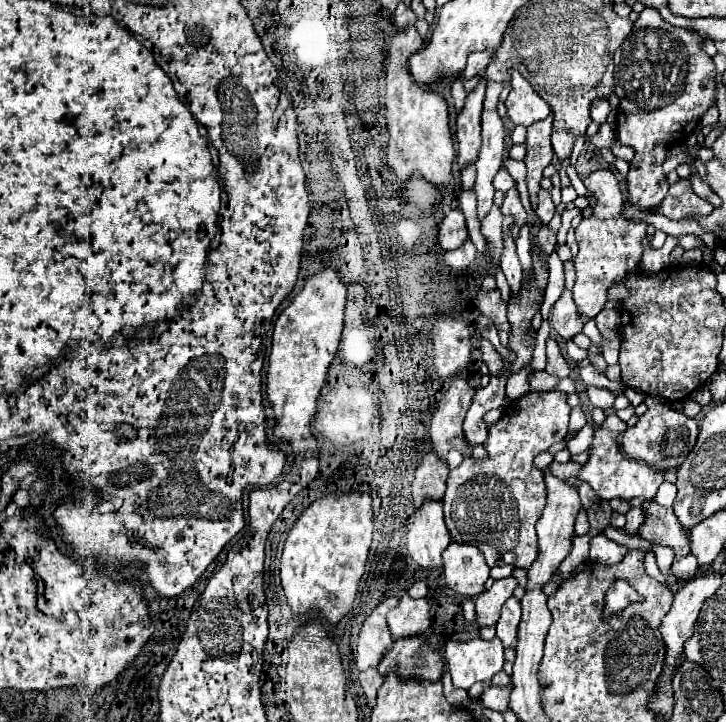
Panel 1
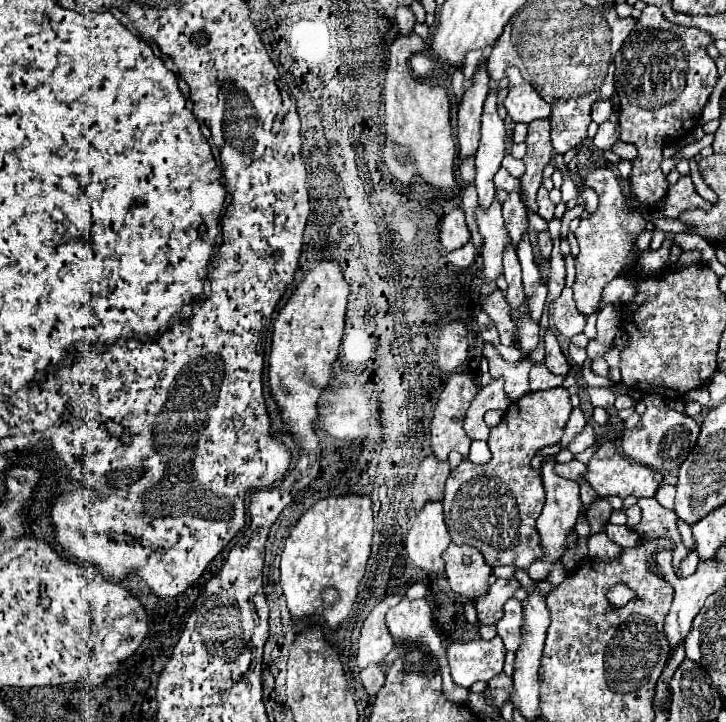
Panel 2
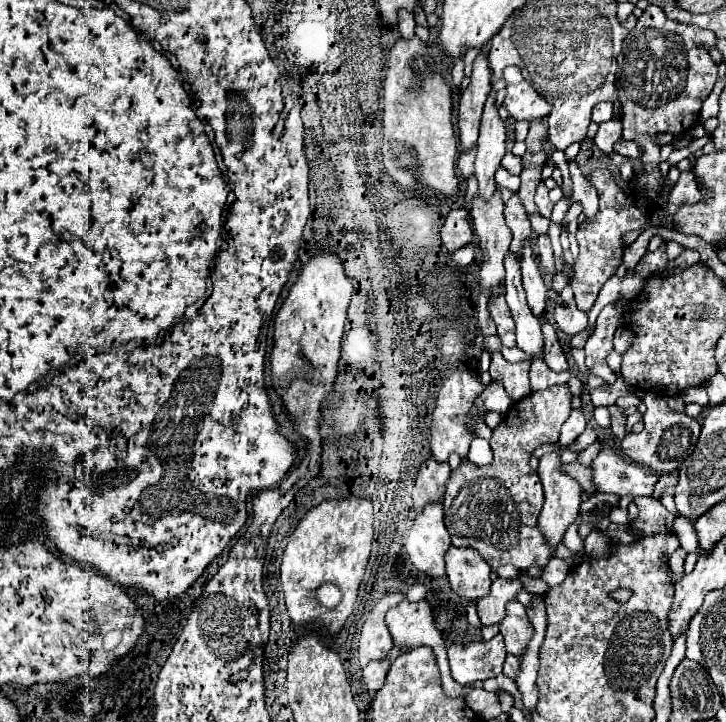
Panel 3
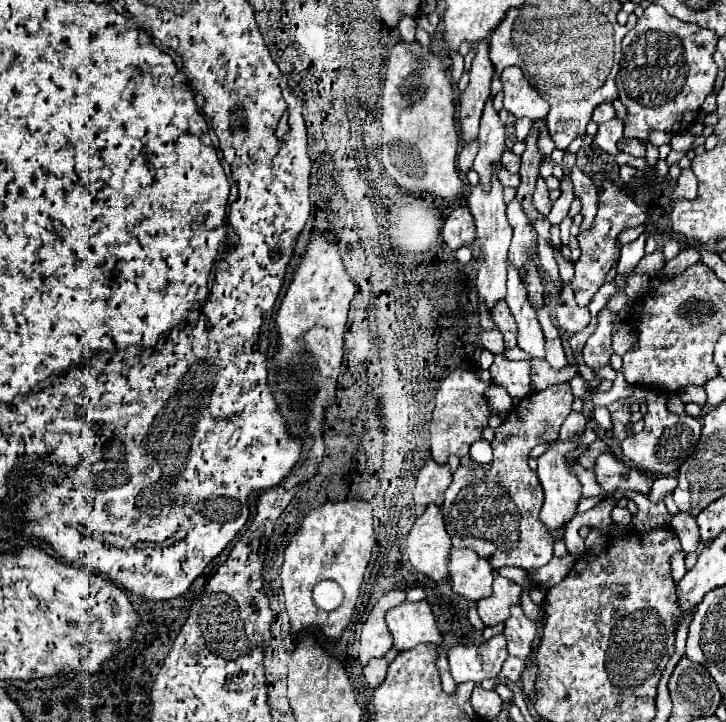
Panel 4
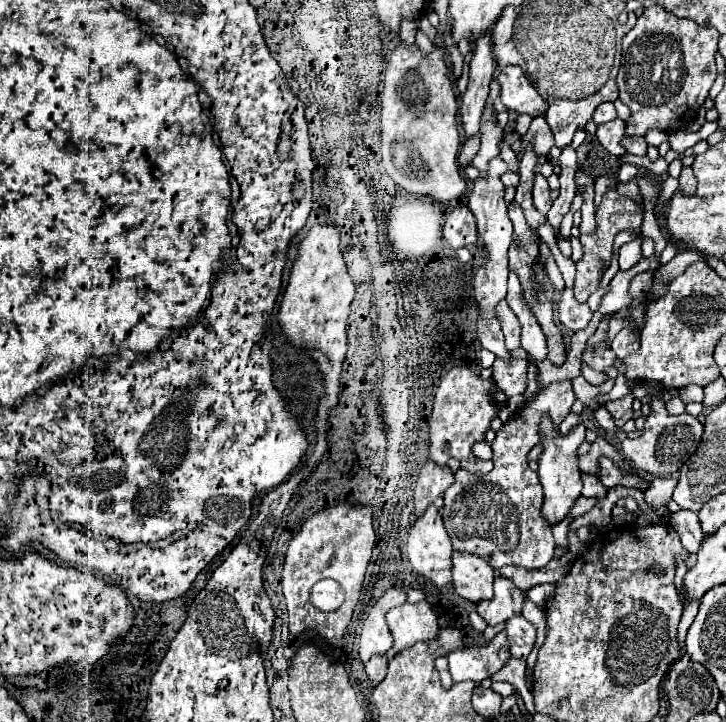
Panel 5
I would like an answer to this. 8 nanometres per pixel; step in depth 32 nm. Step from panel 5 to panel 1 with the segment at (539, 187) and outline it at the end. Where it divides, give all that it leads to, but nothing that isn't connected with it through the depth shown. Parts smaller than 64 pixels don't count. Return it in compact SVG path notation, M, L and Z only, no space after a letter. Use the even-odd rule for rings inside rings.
M540 190L536 216L540 218L540 222L542 222L544 226L548 226L548 222L550 222L552 216L554 216L554 212L556 212L556 206L554 206L552 200L550 200L550 192L548 192L548 190Z

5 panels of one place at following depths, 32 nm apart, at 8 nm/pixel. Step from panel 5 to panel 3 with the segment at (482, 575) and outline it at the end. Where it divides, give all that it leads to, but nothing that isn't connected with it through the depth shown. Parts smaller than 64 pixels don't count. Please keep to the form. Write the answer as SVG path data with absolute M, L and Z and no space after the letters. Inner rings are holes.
M450 546L450 550L446 552L446 576L450 588L458 596L464 596L474 602L490 594L490 574L492 568L478 552L456 546Z

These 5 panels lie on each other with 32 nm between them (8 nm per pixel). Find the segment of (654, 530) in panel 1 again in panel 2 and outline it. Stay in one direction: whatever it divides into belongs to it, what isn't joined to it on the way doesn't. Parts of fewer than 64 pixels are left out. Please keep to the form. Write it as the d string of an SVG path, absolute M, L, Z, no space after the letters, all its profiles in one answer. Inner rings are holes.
M640 498L638 506L642 508L642 522L636 526L636 532L640 538L666 538L674 542L676 554L672 564L678 566L682 558L688 556L688 548L682 542L682 536L678 532L678 516L672 510L662 508L654 498Z

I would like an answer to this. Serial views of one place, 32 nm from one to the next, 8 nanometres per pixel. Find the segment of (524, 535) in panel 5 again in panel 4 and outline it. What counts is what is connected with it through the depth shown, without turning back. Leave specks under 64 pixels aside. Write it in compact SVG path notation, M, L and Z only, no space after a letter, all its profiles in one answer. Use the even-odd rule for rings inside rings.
M554 384L542 392L534 392L518 402L494 430L492 450L494 462L490 470L458 466L446 490L442 512L444 524L454 548L470 548L478 552L494 570L502 566L518 566L538 570L552 558L554 540L540 522L538 514L544 502L538 474L530 470L530 450L550 438L558 438L558 430L572 406L570 384Z

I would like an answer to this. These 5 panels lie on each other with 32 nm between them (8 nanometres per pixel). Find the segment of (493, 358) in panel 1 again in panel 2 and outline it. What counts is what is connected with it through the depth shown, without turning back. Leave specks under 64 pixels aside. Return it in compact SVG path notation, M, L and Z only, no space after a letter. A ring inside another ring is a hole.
M484 342L482 354L488 360L492 378L504 378L504 382L506 382L504 388L506 388L506 394L510 400L518 400L530 392L530 386L528 386L528 372L532 368L530 360L526 360L522 364L506 362L490 342Z

